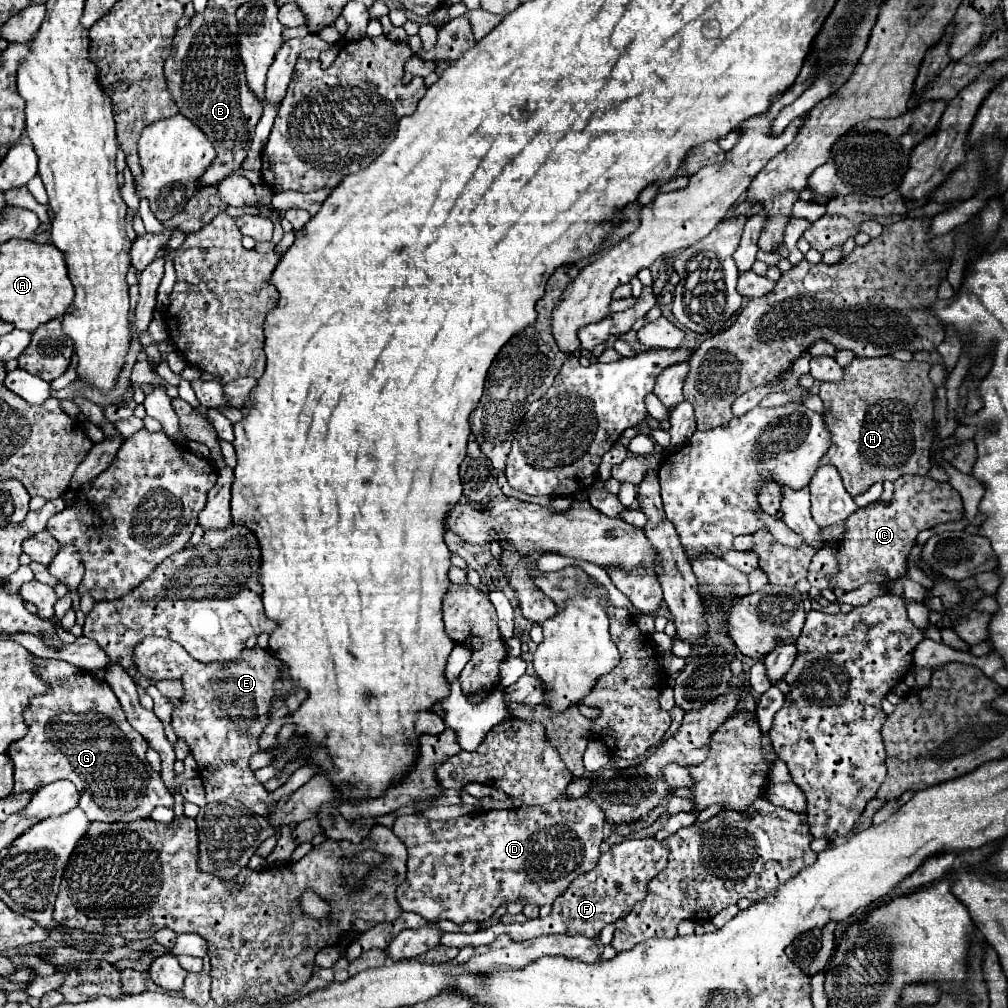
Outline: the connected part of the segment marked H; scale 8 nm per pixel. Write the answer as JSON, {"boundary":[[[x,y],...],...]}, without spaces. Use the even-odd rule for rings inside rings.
{"boundary":[[[856,357],[846,369],[840,383],[822,383],[820,399],[824,401],[824,421],[832,443],[820,465],[834,465],[842,477],[844,489],[856,497],[866,493],[874,483],[896,481],[900,475],[928,475],[930,449],[934,443],[934,383],[928,377],[930,365],[920,361],[898,361],[894,357],[864,359]]]}

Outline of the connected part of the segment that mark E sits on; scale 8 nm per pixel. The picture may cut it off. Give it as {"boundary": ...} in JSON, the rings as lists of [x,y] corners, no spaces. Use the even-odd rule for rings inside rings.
{"boundary":[[[260,645],[244,649],[238,661],[226,665],[202,665],[194,661],[184,673],[182,683],[186,695],[172,713],[172,729],[190,747],[198,763],[198,773],[204,781],[206,801],[238,799],[258,815],[274,811],[270,795],[262,783],[256,781],[248,759],[258,751],[258,737],[268,725],[268,711],[274,701],[274,681],[278,679],[278,659]]]}

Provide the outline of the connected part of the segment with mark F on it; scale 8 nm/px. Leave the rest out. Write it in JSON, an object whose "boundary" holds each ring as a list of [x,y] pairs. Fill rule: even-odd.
{"boundary":[[[654,837],[624,841],[602,853],[598,865],[590,873],[582,873],[582,877],[576,877],[570,889],[562,897],[558,897],[558,901],[554,901],[552,913],[548,917],[544,919],[538,917],[534,921],[514,923],[514,925],[494,923],[476,933],[444,933],[442,945],[458,949],[462,949],[464,945],[478,947],[492,943],[502,933],[508,933],[514,941],[526,941],[538,935],[584,935],[594,939],[608,923],[616,923],[618,919],[626,917],[632,905],[646,897],[648,881],[656,877],[666,867],[666,863],[668,863],[668,851]]]}

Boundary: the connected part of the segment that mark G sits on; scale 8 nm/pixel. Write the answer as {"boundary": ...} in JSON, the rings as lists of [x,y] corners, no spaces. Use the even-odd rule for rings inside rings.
{"boundary":[[[38,659],[36,673],[42,681],[46,681],[46,685],[50,685],[50,693],[38,695],[30,701],[26,713],[22,715],[28,725],[28,733],[8,749],[8,755],[14,761],[14,795],[32,793],[58,779],[68,779],[80,791],[80,809],[88,815],[88,819],[106,823],[136,821],[138,817],[150,817],[152,809],[158,805],[174,805],[174,797],[164,787],[160,775],[146,761],[146,739],[130,727],[118,699],[114,697],[114,691],[106,685],[106,681],[94,677],[90,671],[58,659]]]}

